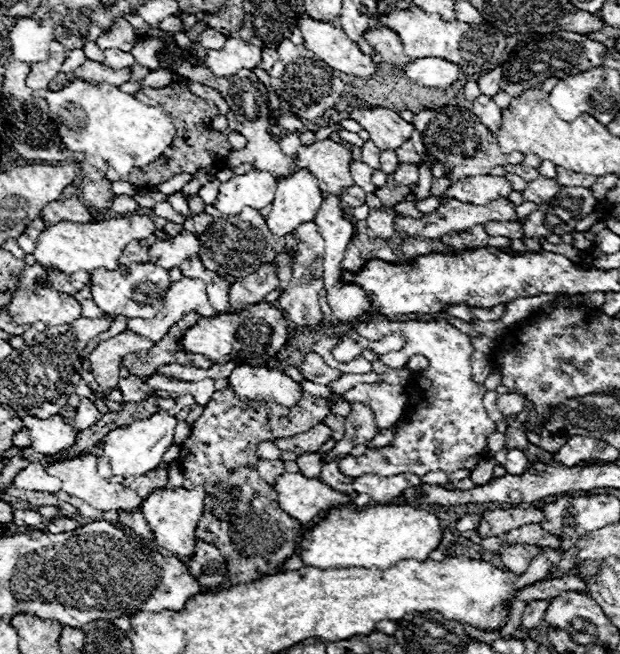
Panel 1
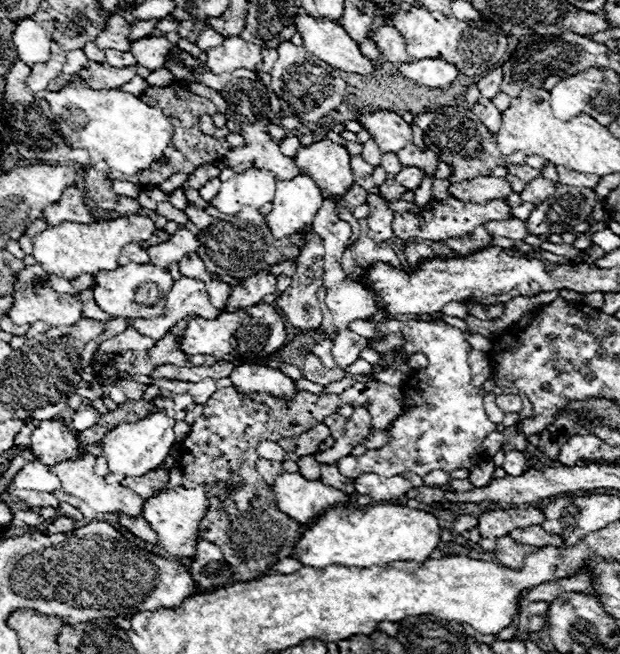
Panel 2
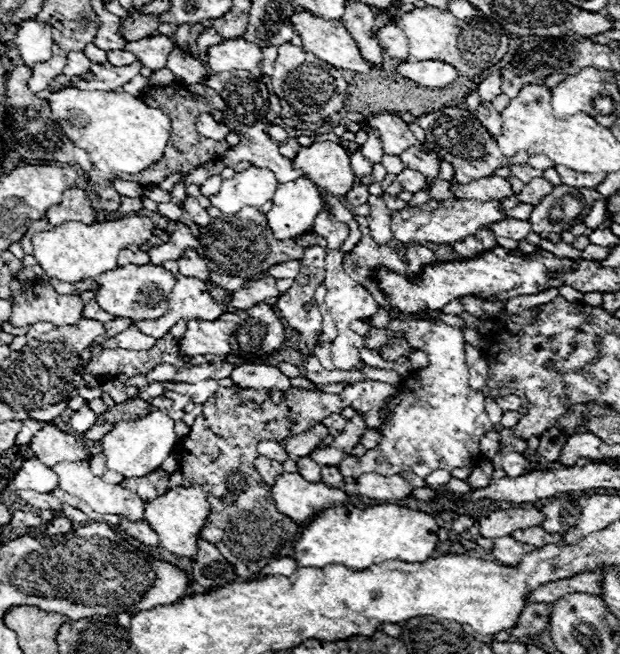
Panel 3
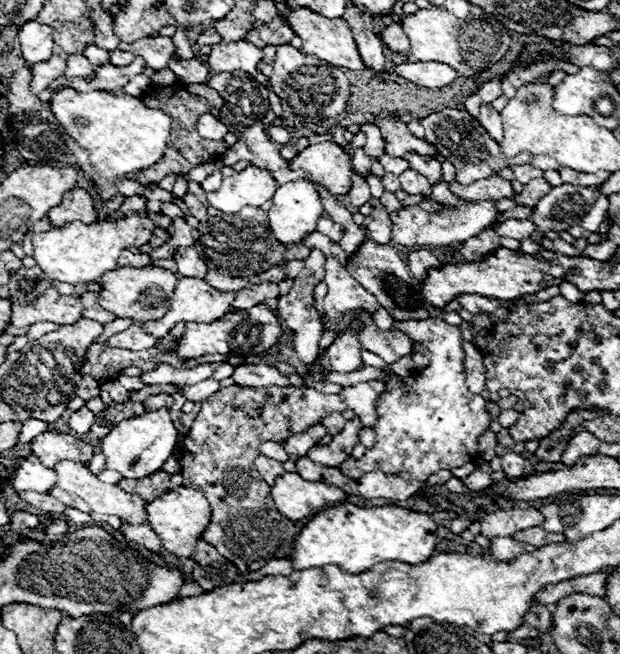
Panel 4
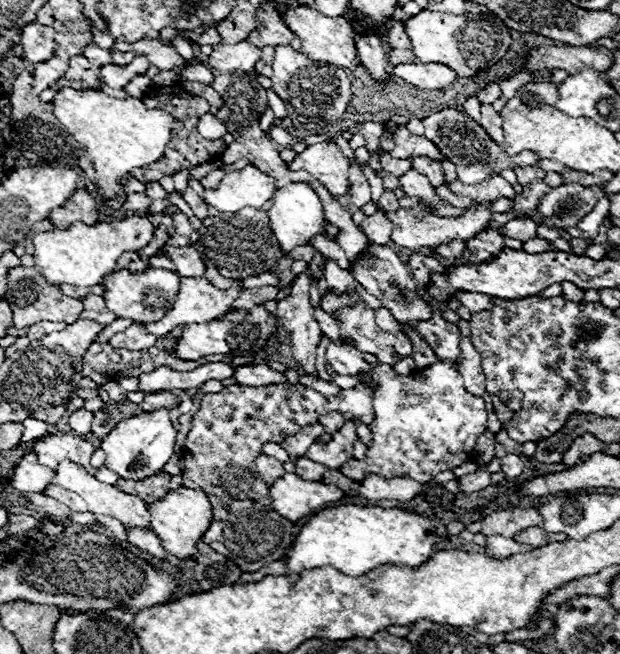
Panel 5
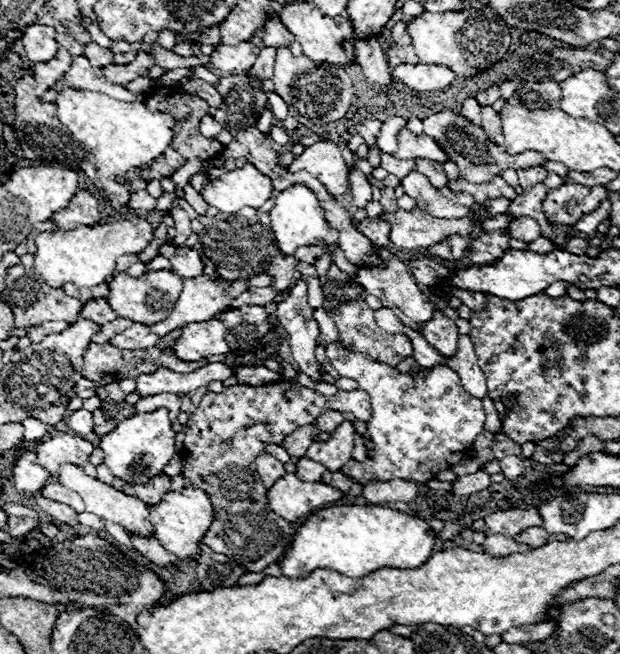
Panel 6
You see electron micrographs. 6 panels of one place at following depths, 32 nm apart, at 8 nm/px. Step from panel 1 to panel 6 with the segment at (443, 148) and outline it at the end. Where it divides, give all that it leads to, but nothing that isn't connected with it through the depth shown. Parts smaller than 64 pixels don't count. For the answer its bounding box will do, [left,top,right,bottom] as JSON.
[422,110,546,182]

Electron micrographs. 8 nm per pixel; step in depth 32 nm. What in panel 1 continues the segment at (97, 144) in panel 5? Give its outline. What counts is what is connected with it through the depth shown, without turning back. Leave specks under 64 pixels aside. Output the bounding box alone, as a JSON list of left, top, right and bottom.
[46,80,176,174]

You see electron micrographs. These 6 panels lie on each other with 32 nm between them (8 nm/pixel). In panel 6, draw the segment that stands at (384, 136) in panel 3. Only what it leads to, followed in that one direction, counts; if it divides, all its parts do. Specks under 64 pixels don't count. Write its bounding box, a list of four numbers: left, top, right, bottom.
[394,128,448,162]

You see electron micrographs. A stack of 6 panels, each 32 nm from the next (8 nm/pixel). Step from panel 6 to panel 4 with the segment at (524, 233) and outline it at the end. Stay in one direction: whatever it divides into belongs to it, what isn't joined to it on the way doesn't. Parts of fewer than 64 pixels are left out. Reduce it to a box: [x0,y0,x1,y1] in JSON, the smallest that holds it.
[494,218,536,240]

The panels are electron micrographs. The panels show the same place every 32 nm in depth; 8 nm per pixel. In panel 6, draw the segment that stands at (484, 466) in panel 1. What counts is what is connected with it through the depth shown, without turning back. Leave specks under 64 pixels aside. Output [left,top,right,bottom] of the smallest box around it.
[452,470,490,496]

